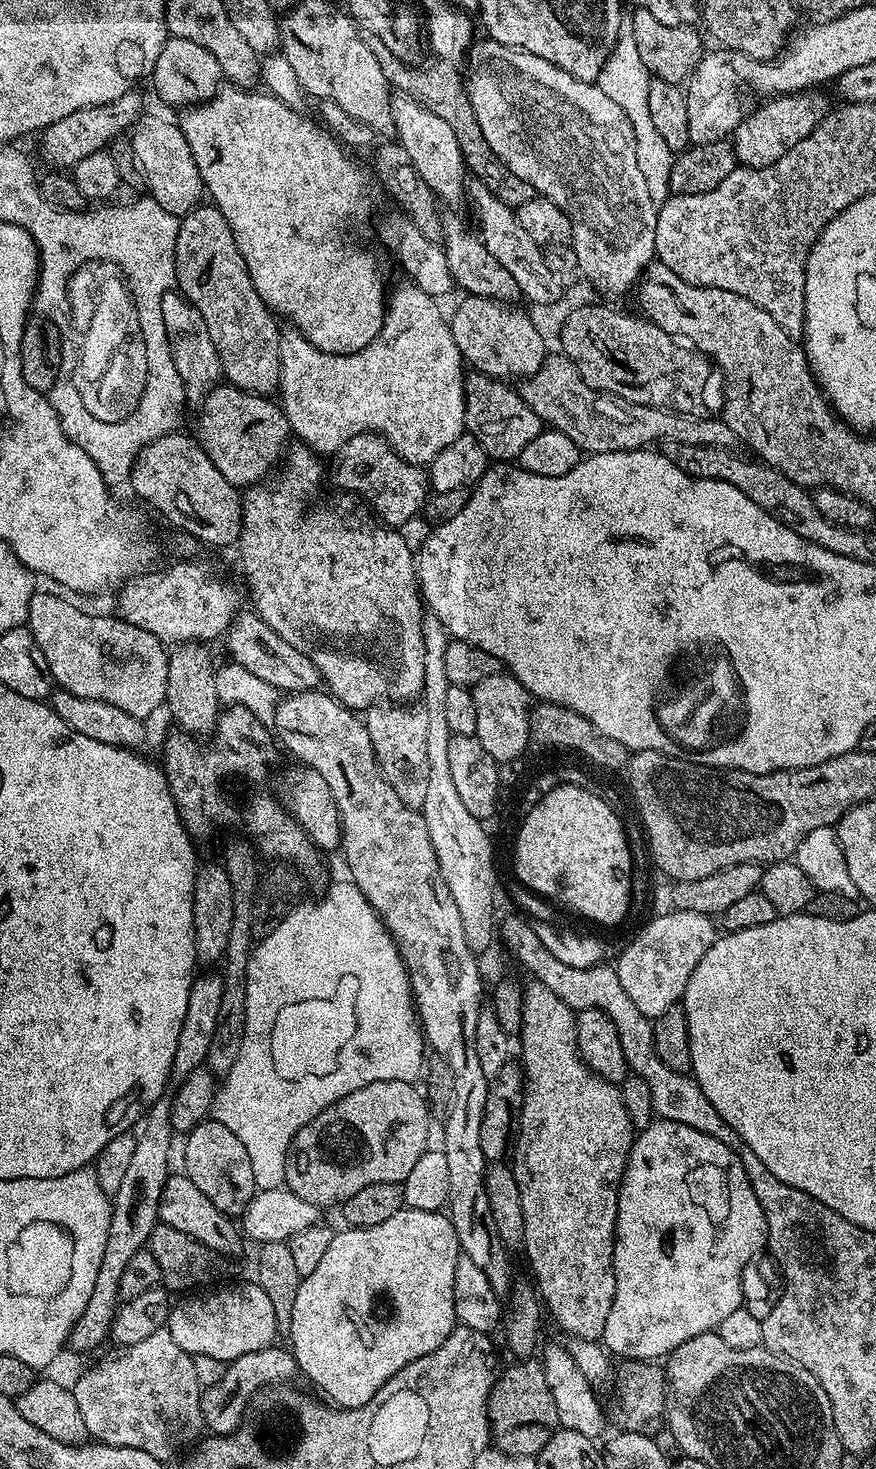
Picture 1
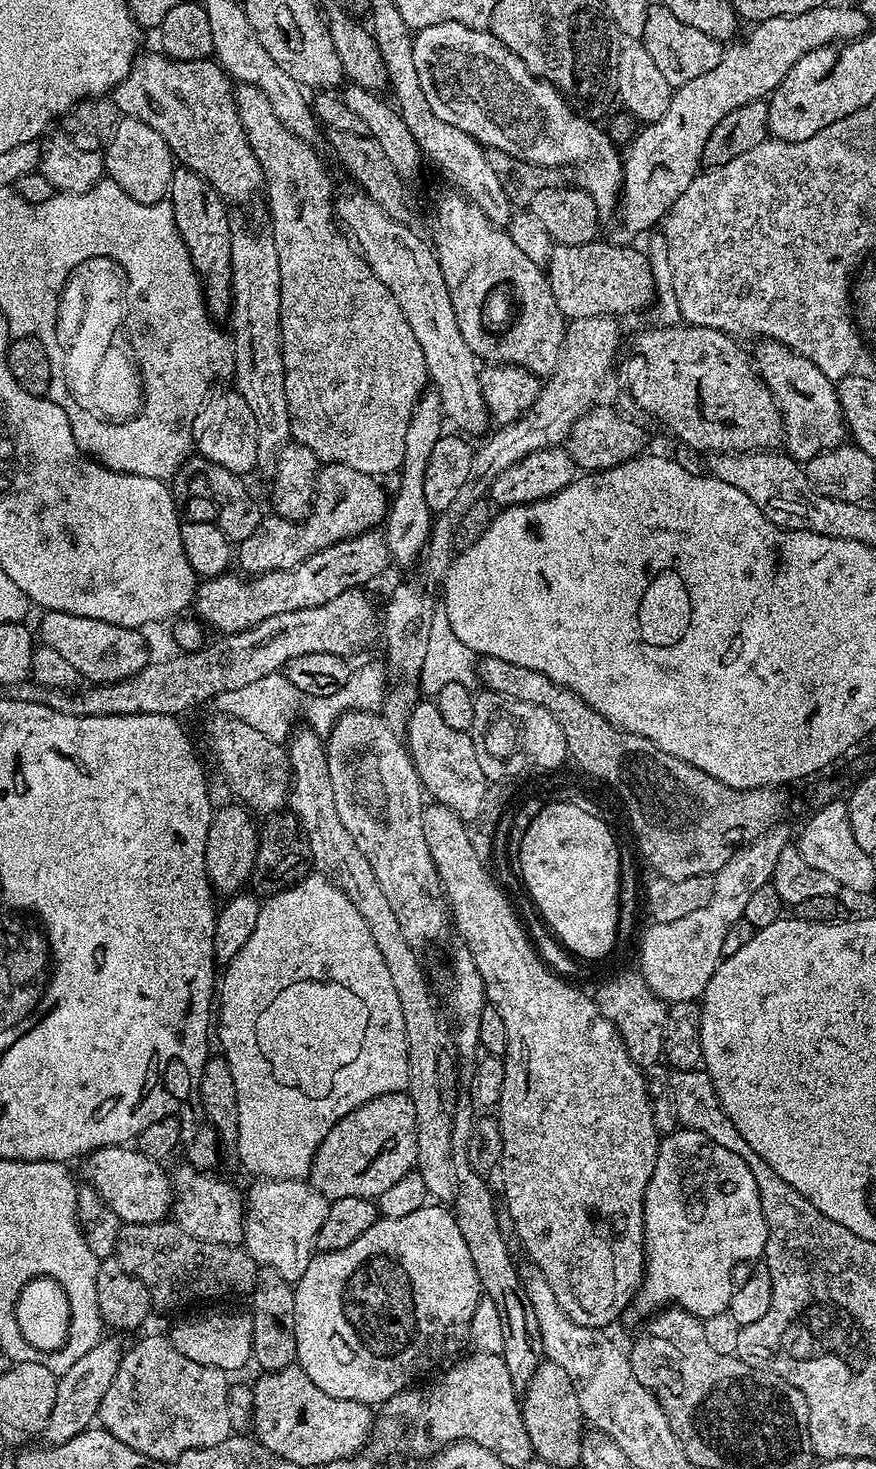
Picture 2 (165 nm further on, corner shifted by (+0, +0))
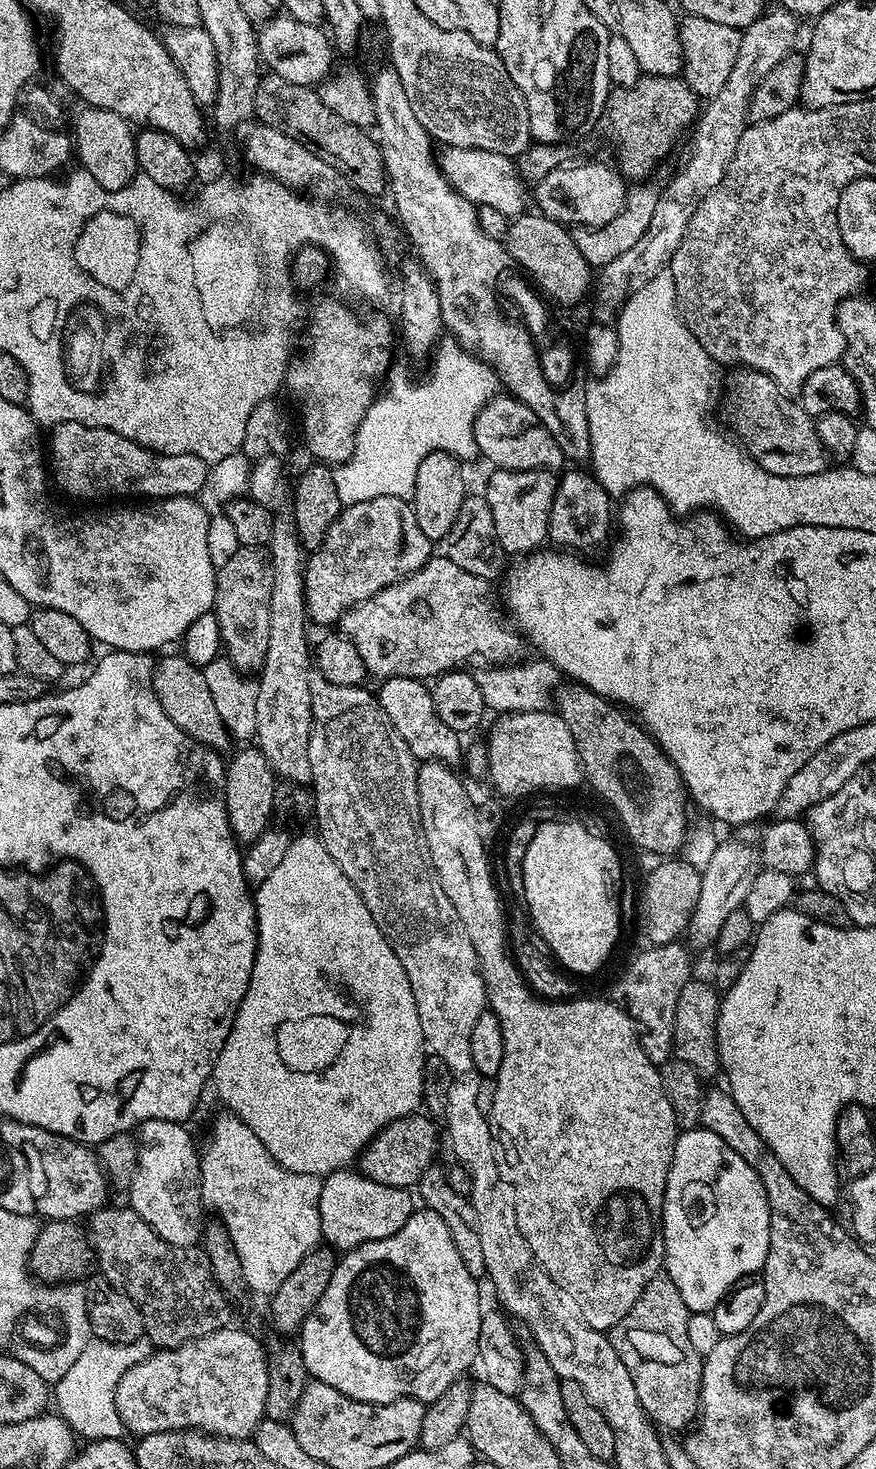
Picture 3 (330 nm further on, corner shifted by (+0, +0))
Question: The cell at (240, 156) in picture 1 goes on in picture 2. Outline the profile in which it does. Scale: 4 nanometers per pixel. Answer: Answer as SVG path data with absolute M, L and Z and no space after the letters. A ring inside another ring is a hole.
M163 54L141 55L132 65L128 77L117 88L112 89L110 99L127 119L141 120L158 130L166 146L170 146L173 157L183 167L197 172L225 201L237 200L244 204L256 191L261 191L264 172L254 150L248 145L248 135L236 109L233 81L215 59L170 60Z

